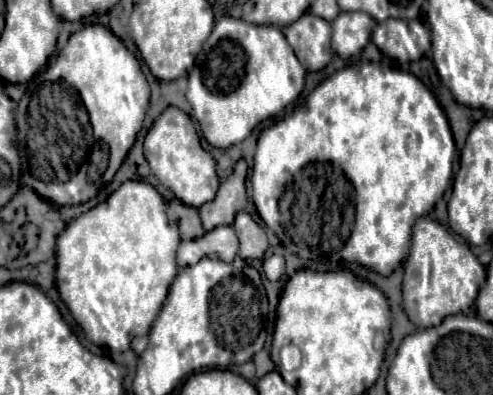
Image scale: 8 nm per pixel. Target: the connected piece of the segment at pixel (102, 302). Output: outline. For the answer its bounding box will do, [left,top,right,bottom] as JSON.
[57,181,179,351]

